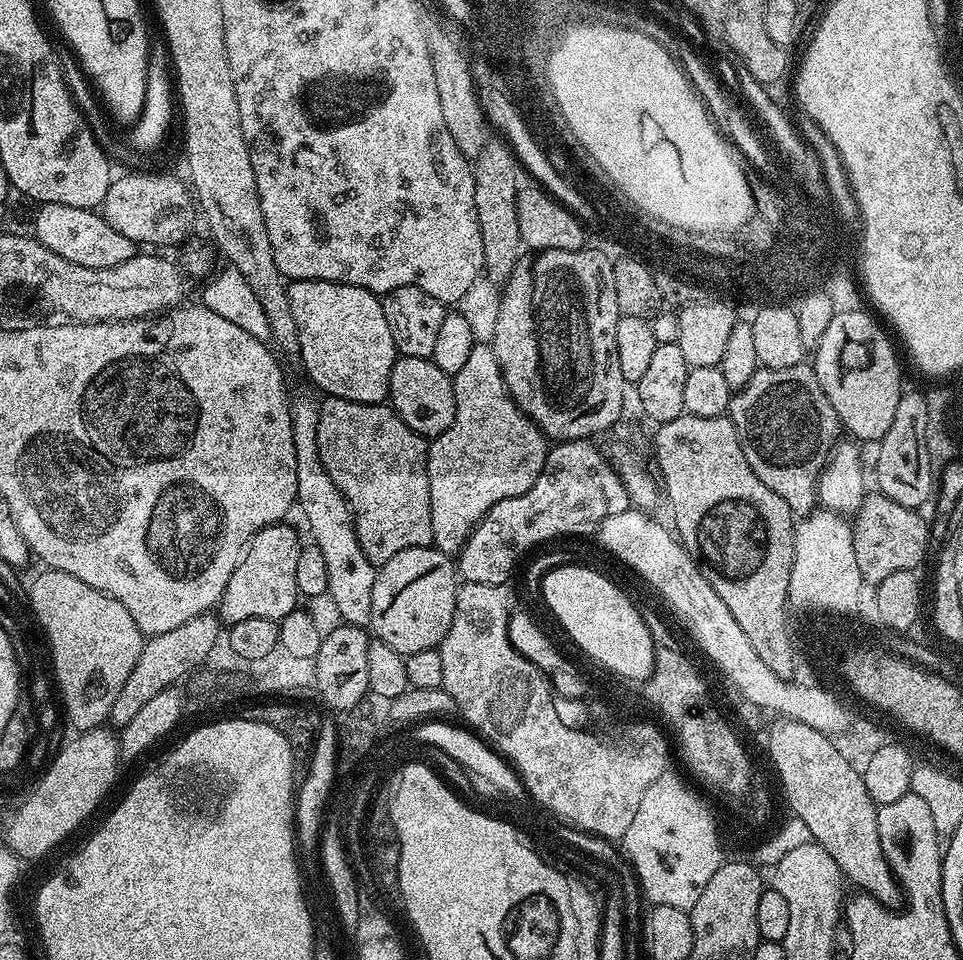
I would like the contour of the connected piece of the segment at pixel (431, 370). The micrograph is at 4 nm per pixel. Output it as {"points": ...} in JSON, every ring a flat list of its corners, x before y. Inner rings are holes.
{"points":[[400,356,390,370,390,386,388,387,388,400,390,406,419,436,435,438,441,436,454,422,454,390,452,377,447,376,431,360,414,358,413,356]]}

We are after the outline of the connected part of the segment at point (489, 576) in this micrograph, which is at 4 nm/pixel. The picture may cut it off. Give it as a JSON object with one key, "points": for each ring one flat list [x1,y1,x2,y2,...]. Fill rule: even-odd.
{"points":[[591,439,565,440,549,447,544,468,538,474,534,486,526,490,526,494,518,494,514,498,502,498,502,502,494,502,472,533,466,538,458,553,458,576,461,581,470,584,507,585,512,576,512,567,523,552,531,553,535,544,543,540,552,540,555,536,580,536,583,532,595,533,600,523,610,514,622,514,629,508,626,486,612,469,605,453,596,449]]}

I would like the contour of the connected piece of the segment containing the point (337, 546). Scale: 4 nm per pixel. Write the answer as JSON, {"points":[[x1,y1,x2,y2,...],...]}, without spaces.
{"points":[[293,395,290,400,292,410,292,433,296,451,296,504,298,512,308,523,311,543,322,550,326,557,326,578,328,579,328,599,335,608,335,615,345,624,370,625,370,594,374,592,374,578,377,565,369,562,356,543,354,513,344,501,340,489,326,474,318,458,318,414,320,405,308,396]]}

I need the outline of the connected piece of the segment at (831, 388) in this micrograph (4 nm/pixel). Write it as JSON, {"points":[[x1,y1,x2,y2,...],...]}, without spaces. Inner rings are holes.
{"points":[[861,310,854,313,838,313,834,318,830,318,830,326,826,326,814,349,814,369,822,390,830,400,830,405,834,406,837,412,843,431,848,431,849,437,860,442,879,442,894,421,894,412,902,393,900,364,896,361,896,352,892,349,887,334,867,316,866,312]]}

